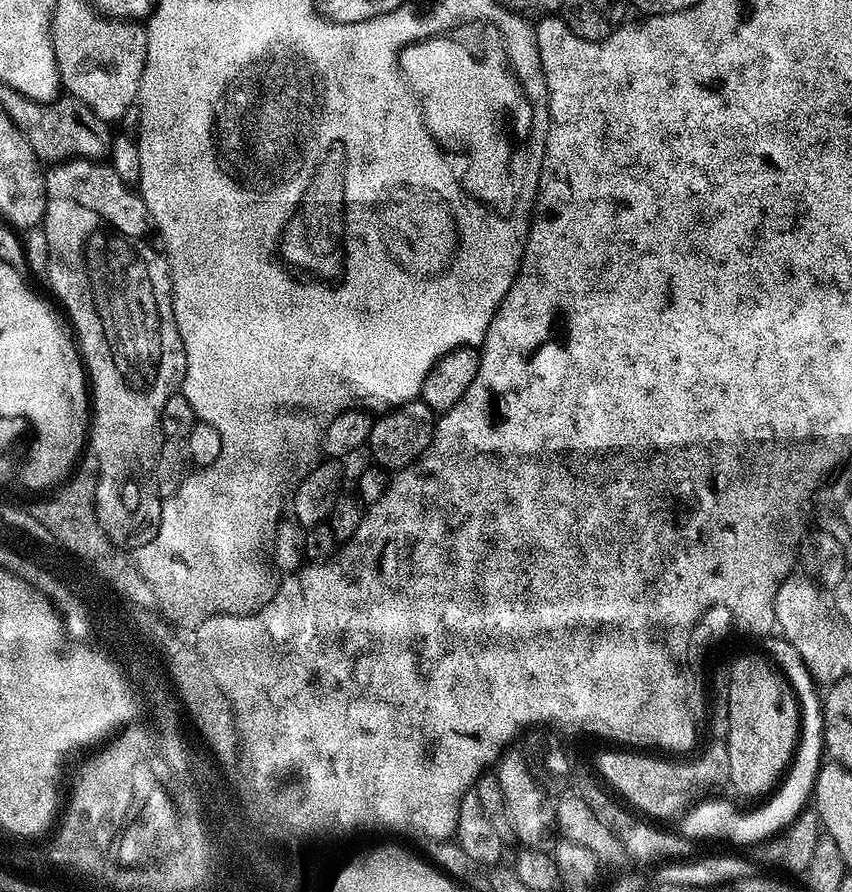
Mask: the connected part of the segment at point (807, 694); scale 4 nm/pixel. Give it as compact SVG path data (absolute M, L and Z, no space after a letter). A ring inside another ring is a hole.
M772 634L763 641L763 651L770 657L771 663L782 673L792 689L796 699L797 708L800 709L800 730L798 733L796 750L793 759L783 780L771 793L771 796L760 806L746 813L734 808L730 803L717 798L708 798L697 805L693 805L681 817L679 831L683 836L693 842L700 840L720 840L738 846L749 847L761 840L769 839L781 833L791 824L794 817L807 807L807 800L811 799L815 791L817 774L820 772L824 760L824 711L821 693L813 680L810 670L806 670L806 662L779 634Z

